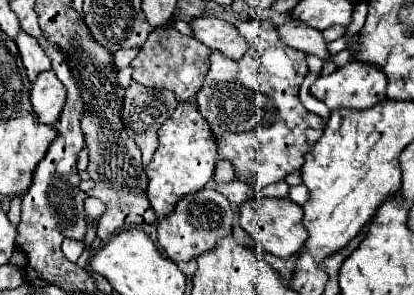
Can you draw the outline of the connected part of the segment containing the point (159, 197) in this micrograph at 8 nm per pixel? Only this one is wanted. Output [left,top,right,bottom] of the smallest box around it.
[145,101,217,219]

